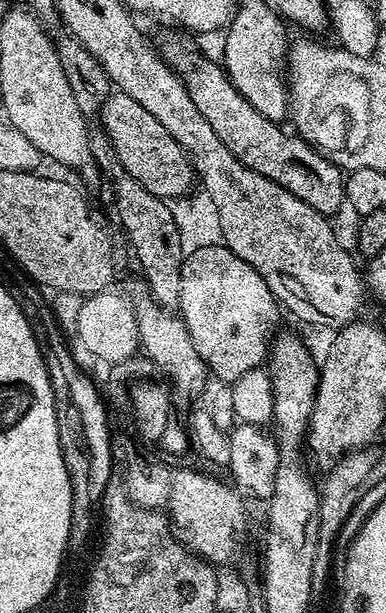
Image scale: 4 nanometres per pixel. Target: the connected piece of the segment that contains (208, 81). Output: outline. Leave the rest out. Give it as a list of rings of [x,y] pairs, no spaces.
[[[173,32],[162,44],[159,51],[165,57],[165,63],[176,72],[177,77],[185,83],[187,94],[191,94],[191,102],[199,109],[199,114],[211,122],[211,130],[219,134],[219,142],[235,154],[243,166],[271,178],[283,190],[295,194],[307,206],[311,206],[326,218],[333,218],[345,204],[345,176],[342,169],[336,168],[323,153],[317,151],[313,145],[301,139],[292,131],[284,132],[282,125],[271,118],[263,118],[239,90],[229,80],[224,67],[205,56],[200,56],[189,45],[188,35],[180,36]]]

